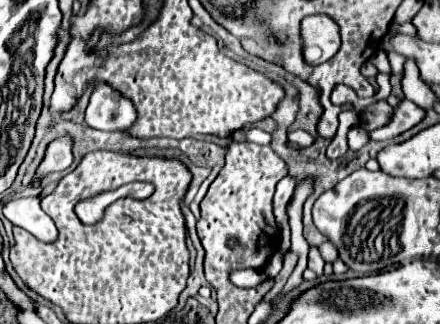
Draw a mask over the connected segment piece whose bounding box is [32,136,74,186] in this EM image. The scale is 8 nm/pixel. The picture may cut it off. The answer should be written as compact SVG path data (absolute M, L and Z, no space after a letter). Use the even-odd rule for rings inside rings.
M58 136L54 138L48 148L46 148L46 154L36 170L36 176L32 180L32 186L38 186L40 180L52 172L64 172L70 168L72 160L74 160L74 154L70 152L72 150L72 144L70 144L70 136Z

